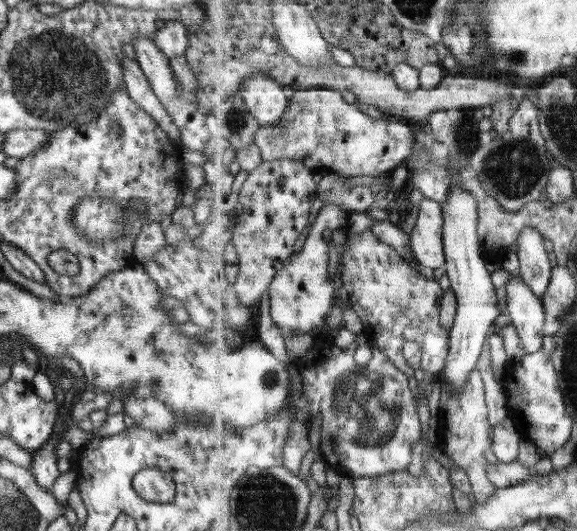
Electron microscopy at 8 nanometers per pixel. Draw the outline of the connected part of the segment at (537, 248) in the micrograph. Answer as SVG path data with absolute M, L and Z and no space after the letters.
M526 228L519 239L519 257L523 280L543 300L547 296L554 276L554 253L548 250L546 236L538 228Z

